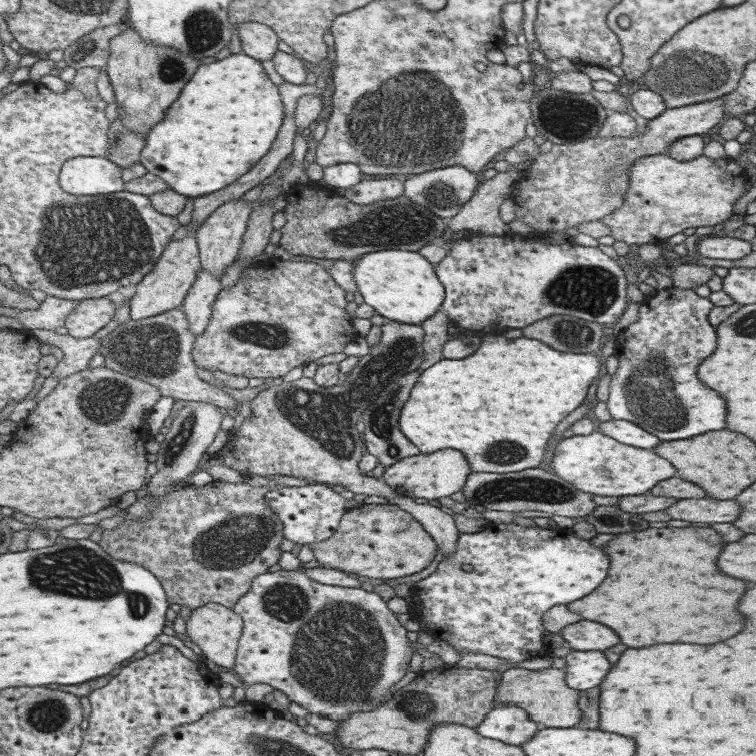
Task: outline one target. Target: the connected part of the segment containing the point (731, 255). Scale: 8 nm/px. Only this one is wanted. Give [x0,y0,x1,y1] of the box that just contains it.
[694,234,749,260]

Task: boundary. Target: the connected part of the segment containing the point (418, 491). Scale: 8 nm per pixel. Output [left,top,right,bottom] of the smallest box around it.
[381,448,470,500]

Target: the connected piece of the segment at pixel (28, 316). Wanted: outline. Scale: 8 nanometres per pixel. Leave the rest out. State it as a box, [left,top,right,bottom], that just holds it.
[15,295,82,330]

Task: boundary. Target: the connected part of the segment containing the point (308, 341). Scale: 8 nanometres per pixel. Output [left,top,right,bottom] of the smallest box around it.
[190,256,351,378]

